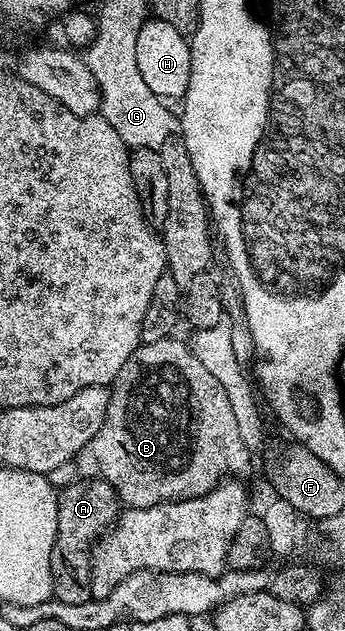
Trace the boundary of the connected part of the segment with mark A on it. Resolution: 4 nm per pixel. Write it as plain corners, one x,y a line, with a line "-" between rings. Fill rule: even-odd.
77,480
57,493
57,537
50,562
53,578
52,599
65,603
83,603
90,599
89,570
83,557
95,541
119,515
117,492
105,480

